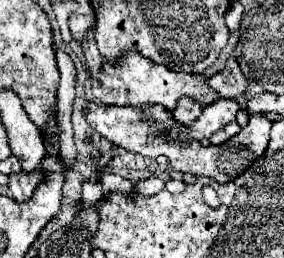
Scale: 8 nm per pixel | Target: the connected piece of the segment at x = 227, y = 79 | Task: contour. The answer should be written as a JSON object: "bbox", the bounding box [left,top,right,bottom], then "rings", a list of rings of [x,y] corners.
{"bbox":[206,56,246,99],"rings":[[[234,56],[228,59],[228,67],[224,67],[224,71],[216,73],[214,77],[208,77],[206,81],[224,99],[234,99],[246,93],[246,77],[240,71],[240,65],[236,63]]]}

